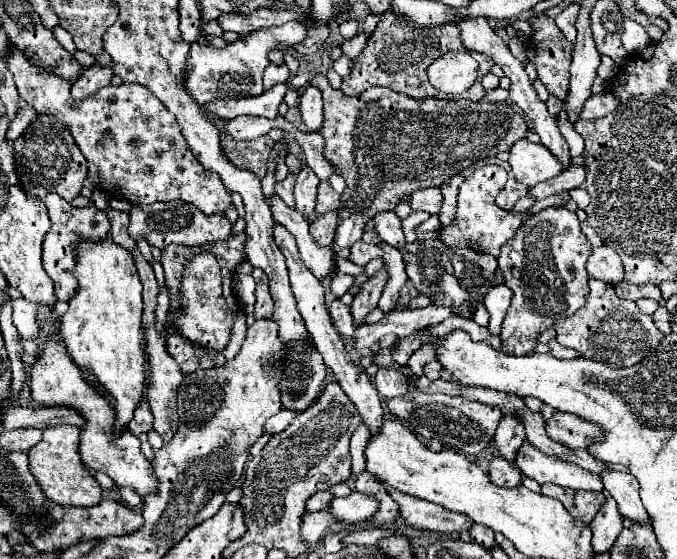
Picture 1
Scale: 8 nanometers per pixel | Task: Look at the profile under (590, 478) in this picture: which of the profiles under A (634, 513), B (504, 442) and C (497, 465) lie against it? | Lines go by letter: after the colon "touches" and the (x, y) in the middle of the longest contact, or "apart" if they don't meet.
A: touches (602, 481)
B: touches (518, 451)
C: touches (520, 470)

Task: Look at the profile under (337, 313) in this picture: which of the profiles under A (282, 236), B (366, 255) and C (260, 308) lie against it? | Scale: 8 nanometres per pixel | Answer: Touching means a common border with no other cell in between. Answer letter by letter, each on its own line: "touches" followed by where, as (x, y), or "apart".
A: touches (335, 326)
B: apart
C: apart

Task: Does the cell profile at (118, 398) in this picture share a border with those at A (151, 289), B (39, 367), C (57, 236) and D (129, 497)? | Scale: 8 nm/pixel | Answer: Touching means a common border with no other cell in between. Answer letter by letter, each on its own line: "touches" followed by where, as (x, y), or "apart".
A: touches (142, 305)
B: touches (76, 365)
C: touches (75, 261)
D: apart

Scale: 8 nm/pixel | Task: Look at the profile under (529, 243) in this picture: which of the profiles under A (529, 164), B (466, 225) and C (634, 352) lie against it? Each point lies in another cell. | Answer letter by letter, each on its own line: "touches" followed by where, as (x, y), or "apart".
A: apart
B: touches (512, 235)
C: touches (579, 308)

